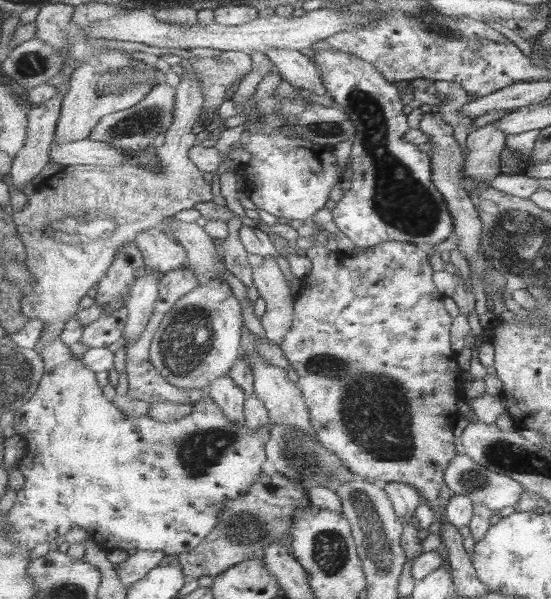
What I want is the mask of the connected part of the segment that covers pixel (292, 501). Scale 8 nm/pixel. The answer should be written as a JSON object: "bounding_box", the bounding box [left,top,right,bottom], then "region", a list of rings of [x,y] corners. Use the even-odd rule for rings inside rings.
{"bounding_box":[178,472,313,580],"region":[[[263,472],[249,493],[225,502],[221,521],[201,545],[178,555],[184,575],[189,580],[198,580],[199,577],[205,576],[217,577],[237,563],[249,559],[265,559],[267,547],[277,541],[283,543],[292,553],[291,531],[295,521],[293,517],[297,511],[313,506],[309,500],[308,487],[309,483],[289,478],[281,472],[275,472],[273,475]]]}

